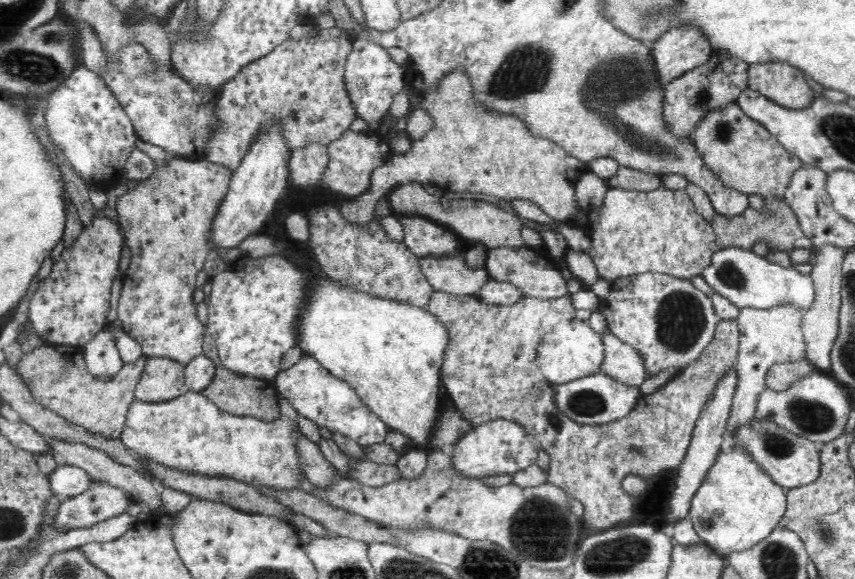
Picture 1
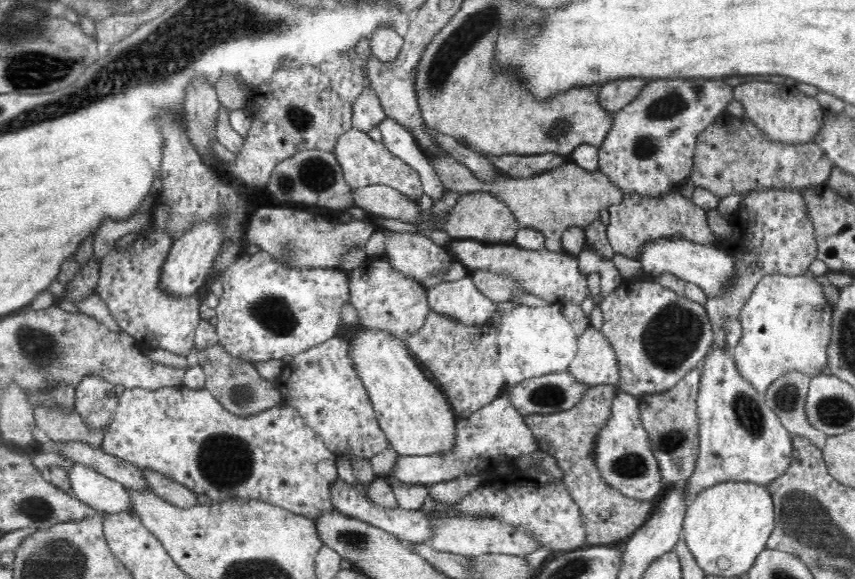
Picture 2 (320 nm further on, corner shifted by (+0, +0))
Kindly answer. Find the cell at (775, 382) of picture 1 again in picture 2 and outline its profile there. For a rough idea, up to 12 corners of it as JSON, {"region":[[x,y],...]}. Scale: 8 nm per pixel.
{"region":[[795,370],[775,380],[766,404],[792,435],[824,448],[828,438],[806,415],[812,376]]}

